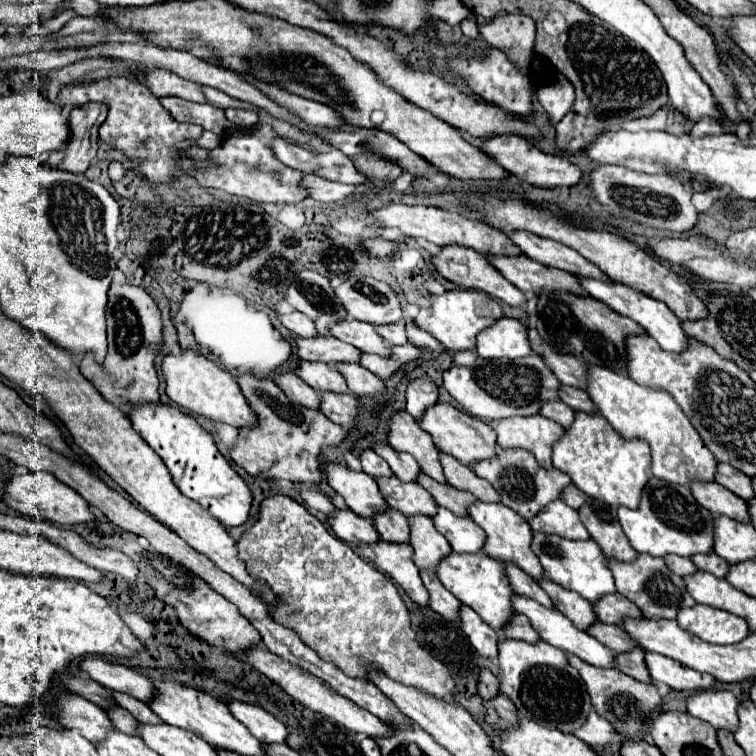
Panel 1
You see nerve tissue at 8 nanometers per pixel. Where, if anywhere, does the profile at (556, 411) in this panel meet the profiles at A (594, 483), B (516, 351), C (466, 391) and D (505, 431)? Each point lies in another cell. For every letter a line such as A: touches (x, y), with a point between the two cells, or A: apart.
A: touches (572, 422)
B: apart
C: touches (546, 402)
D: touches (552, 420)

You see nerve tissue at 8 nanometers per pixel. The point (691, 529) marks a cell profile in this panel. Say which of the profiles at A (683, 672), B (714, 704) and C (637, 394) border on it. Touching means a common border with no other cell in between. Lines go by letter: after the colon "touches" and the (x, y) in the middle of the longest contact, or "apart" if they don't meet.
A: apart
B: apart
C: touches (670, 481)

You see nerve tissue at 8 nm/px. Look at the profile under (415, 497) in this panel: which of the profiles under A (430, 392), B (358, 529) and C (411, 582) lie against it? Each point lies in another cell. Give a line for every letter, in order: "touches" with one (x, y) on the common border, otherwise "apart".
A: apart
B: apart
C: apart

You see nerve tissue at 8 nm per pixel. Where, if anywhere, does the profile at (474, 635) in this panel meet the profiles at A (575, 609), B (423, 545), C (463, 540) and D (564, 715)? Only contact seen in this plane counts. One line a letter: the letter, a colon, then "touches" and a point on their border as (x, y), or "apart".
A: apart
B: apart
C: apart
D: touches (498, 649)

